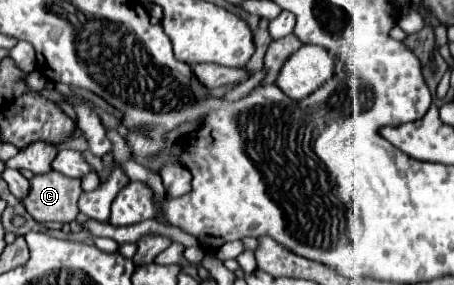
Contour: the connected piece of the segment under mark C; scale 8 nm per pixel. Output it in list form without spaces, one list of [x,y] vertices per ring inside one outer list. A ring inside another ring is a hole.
[[[47,172],[29,180],[29,194],[21,204],[39,222],[73,222],[79,214],[79,196],[81,180],[67,178],[61,172]]]

